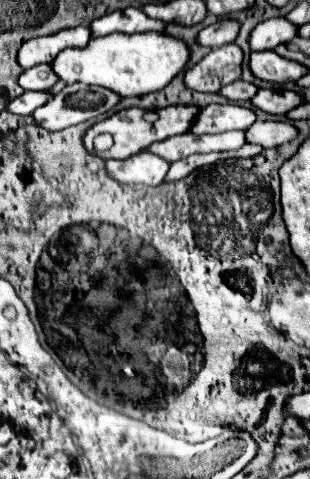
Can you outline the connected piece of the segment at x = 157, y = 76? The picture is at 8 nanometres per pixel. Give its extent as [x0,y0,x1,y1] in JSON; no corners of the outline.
[52,34,188,96]

